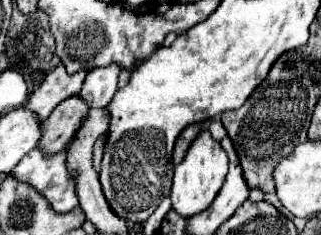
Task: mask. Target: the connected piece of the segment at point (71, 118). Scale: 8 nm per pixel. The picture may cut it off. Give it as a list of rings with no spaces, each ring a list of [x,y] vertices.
[[[75,95],[73,99],[65,99],[65,103],[57,105],[49,119],[41,123],[41,139],[37,143],[37,149],[41,149],[47,155],[59,153],[65,149],[65,145],[73,139],[77,133],[81,119],[85,117],[85,103],[79,101]]]

